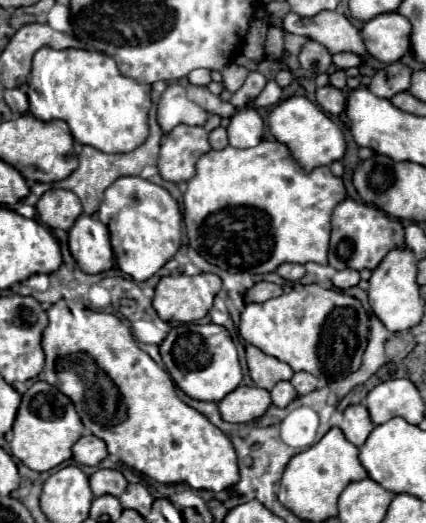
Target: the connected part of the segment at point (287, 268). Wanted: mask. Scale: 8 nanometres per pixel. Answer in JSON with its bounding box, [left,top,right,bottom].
[276,264,306,282]

